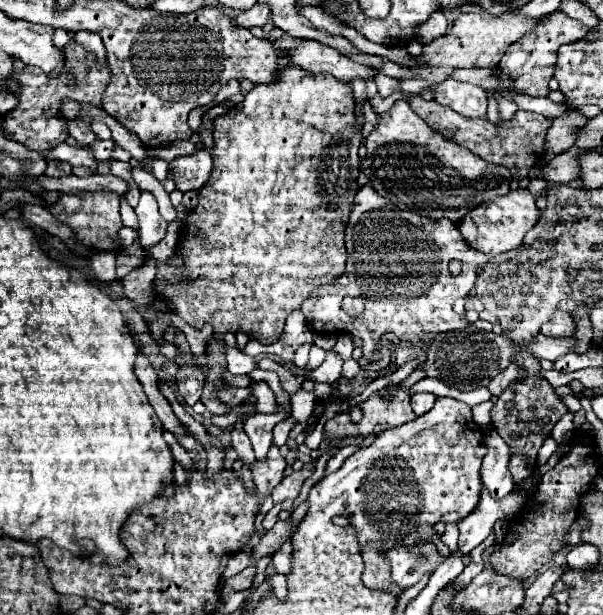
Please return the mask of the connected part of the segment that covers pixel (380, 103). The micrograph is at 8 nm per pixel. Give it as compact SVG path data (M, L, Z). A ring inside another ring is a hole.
M394 92L394 94L390 94L388 98L382 98L380 94L374 94L374 96L370 98L370 104L372 104L372 108L376 110L376 114L382 114L382 112L386 112L396 100L400 100L400 92Z

